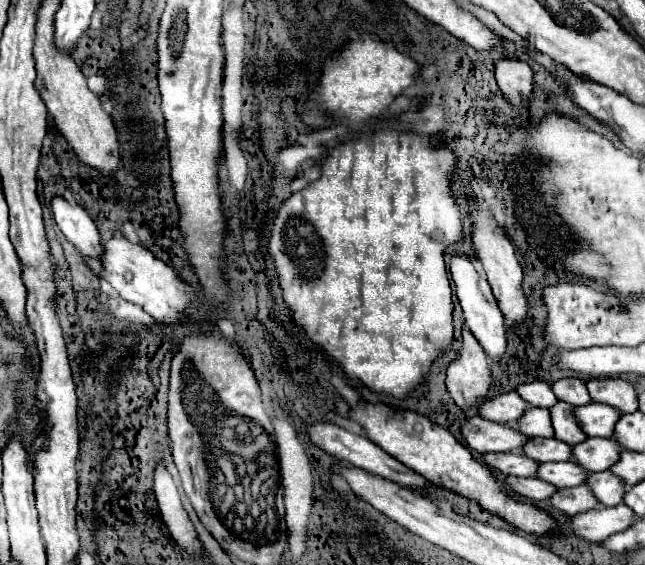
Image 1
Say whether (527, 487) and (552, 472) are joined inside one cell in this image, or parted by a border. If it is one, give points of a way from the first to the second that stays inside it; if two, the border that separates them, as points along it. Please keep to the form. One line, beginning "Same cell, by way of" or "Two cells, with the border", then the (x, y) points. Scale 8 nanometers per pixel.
Two cells, with the border (536, 476), (542, 479), (542, 481), (547, 481), (548, 483), (551, 483), (553, 486), (559, 488)

